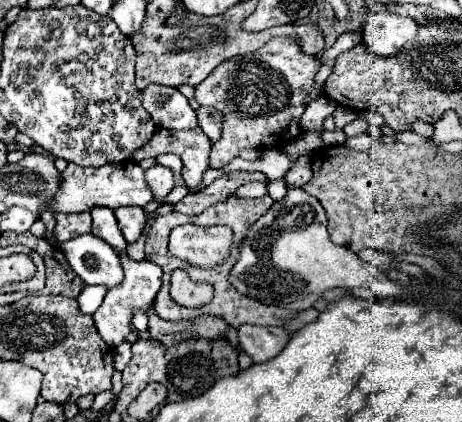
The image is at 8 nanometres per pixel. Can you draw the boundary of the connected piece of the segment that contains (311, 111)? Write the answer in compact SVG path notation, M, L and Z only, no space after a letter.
M318 99L310 103L302 115L302 129L304 131L322 131L324 117L334 113L334 101L332 99Z

